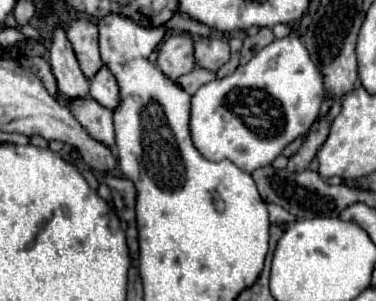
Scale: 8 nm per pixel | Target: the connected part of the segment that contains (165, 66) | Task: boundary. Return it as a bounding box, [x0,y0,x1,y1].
[157,35,195,79]

